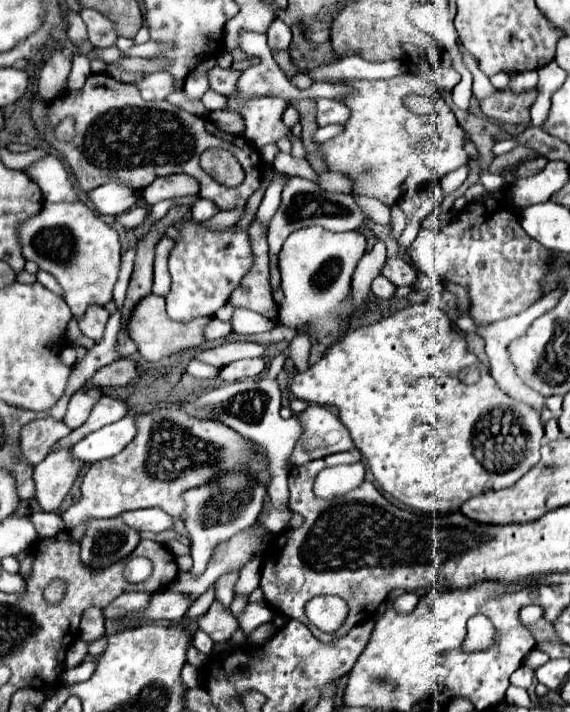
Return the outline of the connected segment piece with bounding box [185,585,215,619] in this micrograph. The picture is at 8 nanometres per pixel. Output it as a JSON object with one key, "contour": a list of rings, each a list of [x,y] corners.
{"contour":[[[211,585],[211,587],[209,587],[209,589],[207,589],[207,591],[189,607],[185,619],[197,619],[199,615],[207,613],[207,609],[211,607],[213,601],[215,601],[215,585]]]}

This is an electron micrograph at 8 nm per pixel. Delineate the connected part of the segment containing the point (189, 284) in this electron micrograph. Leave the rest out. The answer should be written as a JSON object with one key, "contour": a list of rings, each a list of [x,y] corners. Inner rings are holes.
{"contour":[[[185,219],[179,225],[179,239],[169,255],[169,273],[171,273],[171,291],[167,293],[167,315],[173,321],[191,321],[193,317],[213,317],[219,307],[223,307],[233,293],[233,289],[241,283],[241,279],[249,273],[253,265],[253,249],[249,241],[247,229],[229,227],[225,231],[211,231],[193,219]]]}

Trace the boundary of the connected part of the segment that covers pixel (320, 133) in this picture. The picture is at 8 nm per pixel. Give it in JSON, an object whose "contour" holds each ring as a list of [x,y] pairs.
{"contour":[[[330,124],[325,127],[319,127],[314,135],[317,143],[323,143],[343,132],[343,124]]]}

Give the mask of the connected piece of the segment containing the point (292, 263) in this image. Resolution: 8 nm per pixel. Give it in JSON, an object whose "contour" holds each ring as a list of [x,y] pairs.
{"contour":[[[303,227],[293,231],[279,253],[281,291],[283,299],[277,303],[277,319],[291,329],[305,329],[317,339],[339,337],[349,325],[351,315],[341,313],[343,301],[351,293],[351,277],[367,247],[361,231],[333,233],[321,227]]]}

